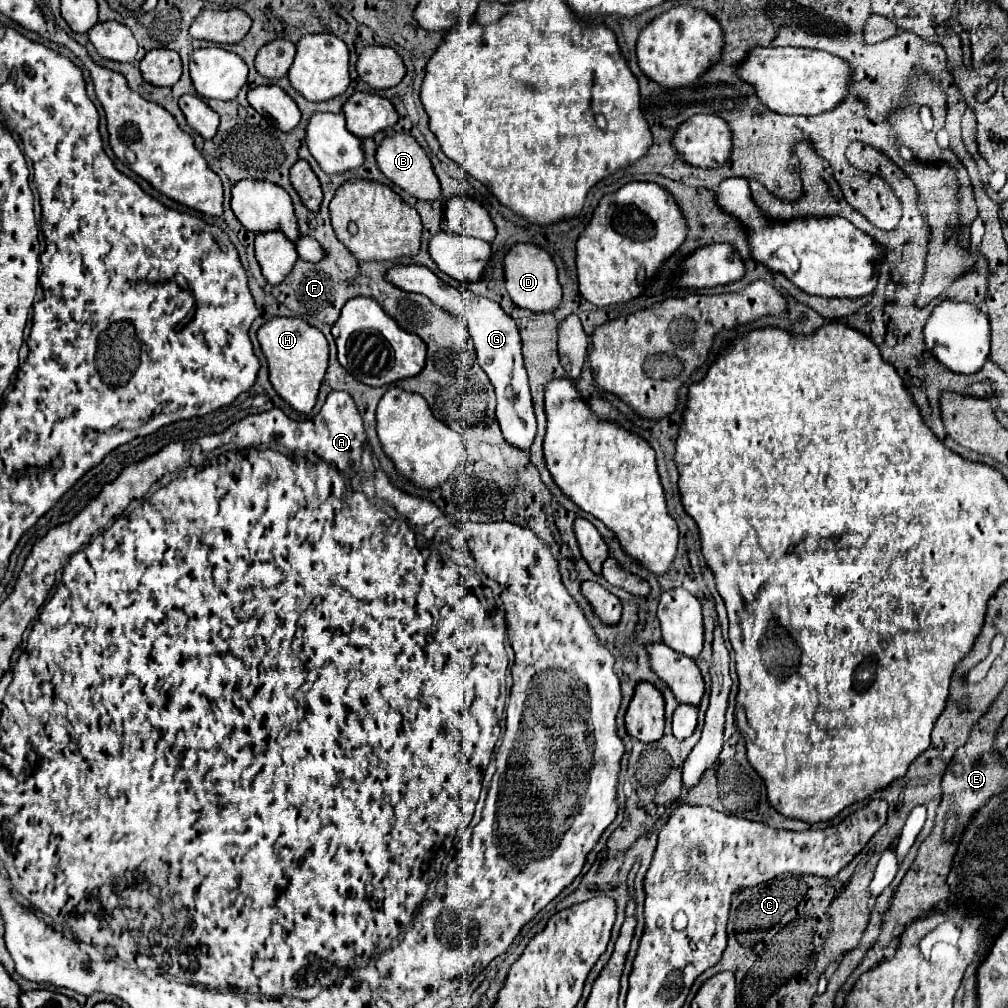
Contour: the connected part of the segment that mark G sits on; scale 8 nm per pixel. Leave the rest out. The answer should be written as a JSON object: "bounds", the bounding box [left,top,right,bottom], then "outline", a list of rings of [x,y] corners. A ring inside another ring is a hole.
{"bounds":[388,266,536,450],"outline":[[[394,266],[388,272],[388,280],[396,286],[400,286],[406,292],[424,294],[432,300],[434,306],[442,308],[456,320],[462,320],[468,326],[468,332],[474,340],[478,362],[486,376],[490,378],[490,384],[494,386],[498,406],[496,406],[496,418],[500,424],[500,430],[504,434],[504,440],[514,446],[516,450],[530,450],[534,436],[536,436],[536,416],[532,408],[530,388],[528,388],[528,376],[526,368],[522,364],[522,342],[518,328],[514,320],[502,310],[502,306],[494,300],[488,300],[484,296],[474,296],[466,290],[458,290],[450,284],[444,284],[434,272],[430,272],[426,266]]]}

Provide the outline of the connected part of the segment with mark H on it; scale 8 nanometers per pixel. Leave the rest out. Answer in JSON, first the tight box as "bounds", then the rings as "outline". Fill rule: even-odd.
{"bounds":[258,318,328,414],"outline":[[[270,318],[258,330],[258,342],[268,362],[274,392],[298,414],[308,414],[316,404],[320,382],[328,368],[328,342],[320,330],[300,318]]]}

